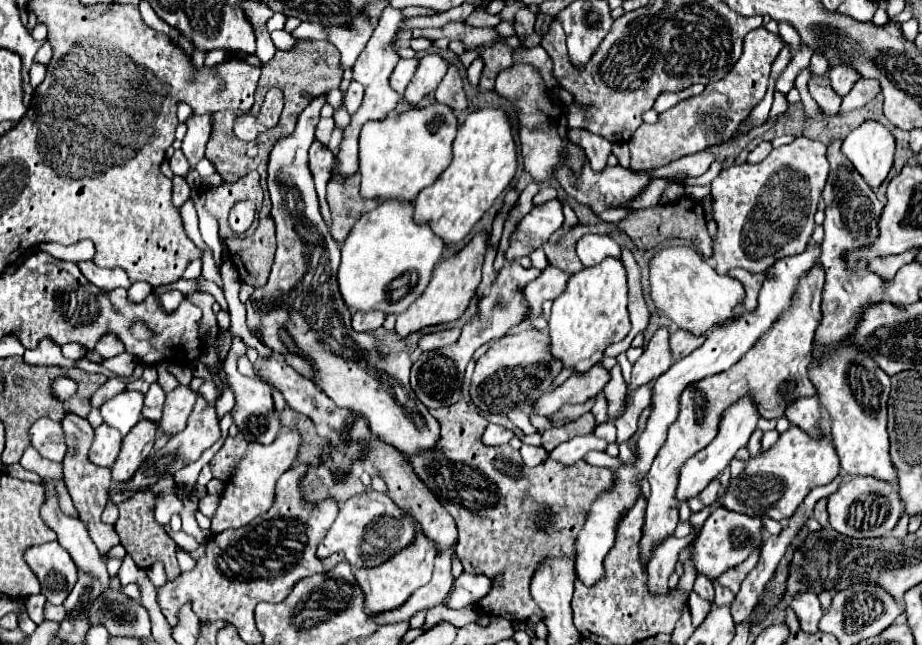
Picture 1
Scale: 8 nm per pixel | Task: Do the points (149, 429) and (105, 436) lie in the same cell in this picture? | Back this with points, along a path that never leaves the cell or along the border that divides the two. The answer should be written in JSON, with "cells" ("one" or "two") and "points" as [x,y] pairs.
{"cells":"two","points":[[111,468],[112,465],[116,462],[118,455],[120,455],[123,443],[123,436]]}

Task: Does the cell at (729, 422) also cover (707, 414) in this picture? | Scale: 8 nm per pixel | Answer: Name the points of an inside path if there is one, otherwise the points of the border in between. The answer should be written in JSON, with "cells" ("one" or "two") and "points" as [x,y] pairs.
{"cells":"two","points":[[709,444],[717,435],[721,412],[724,412],[725,408],[728,408],[741,397]]}

